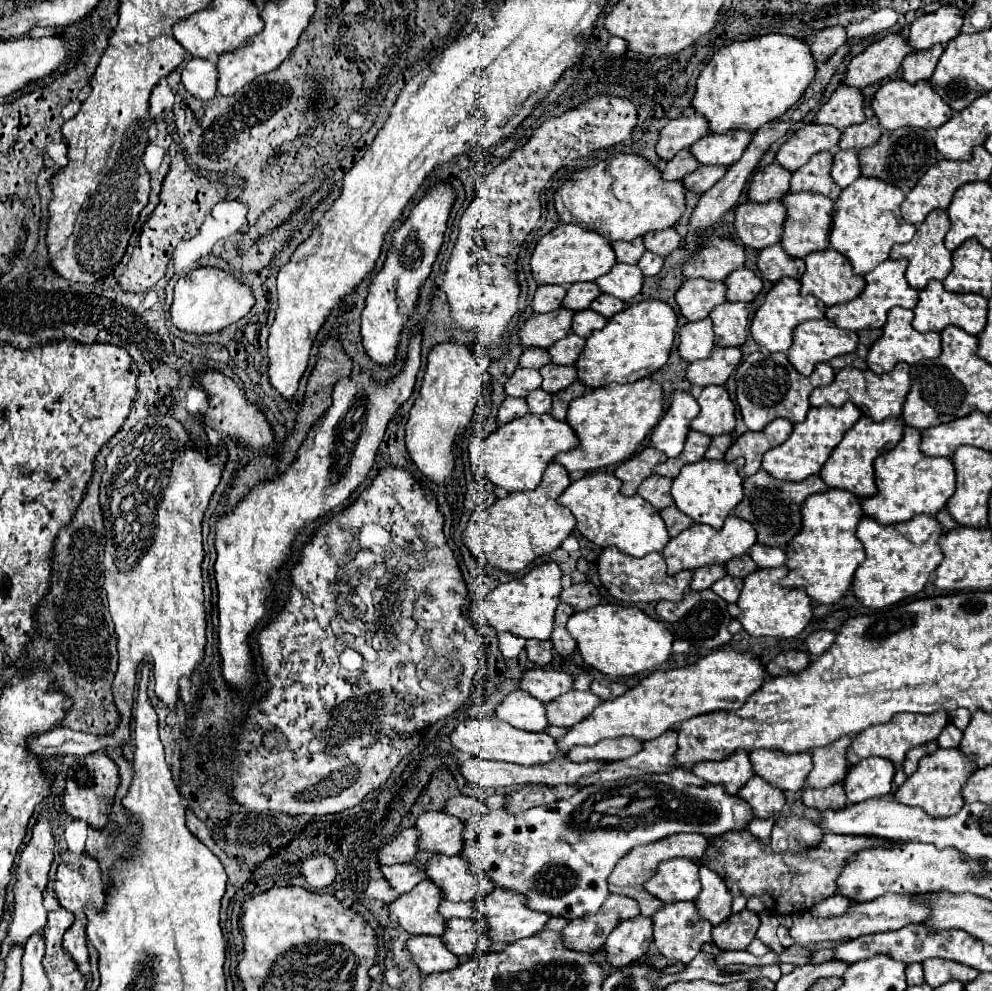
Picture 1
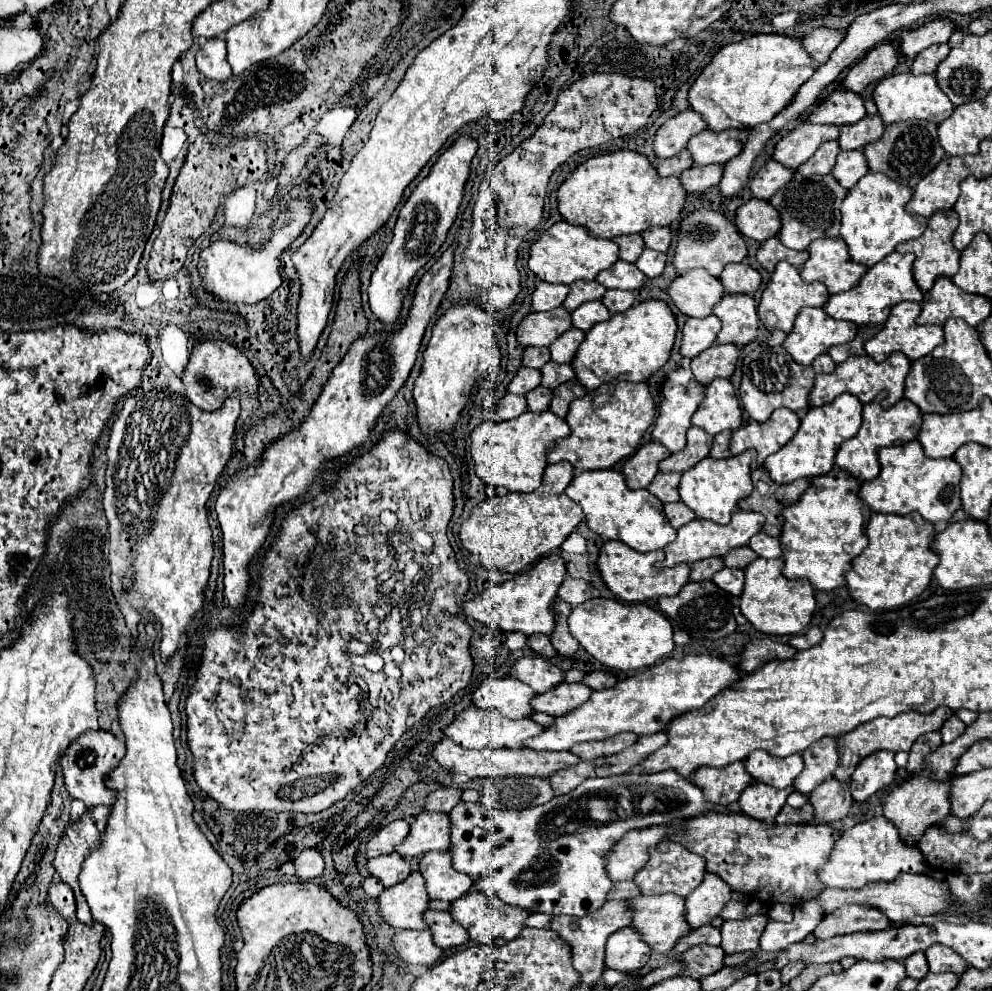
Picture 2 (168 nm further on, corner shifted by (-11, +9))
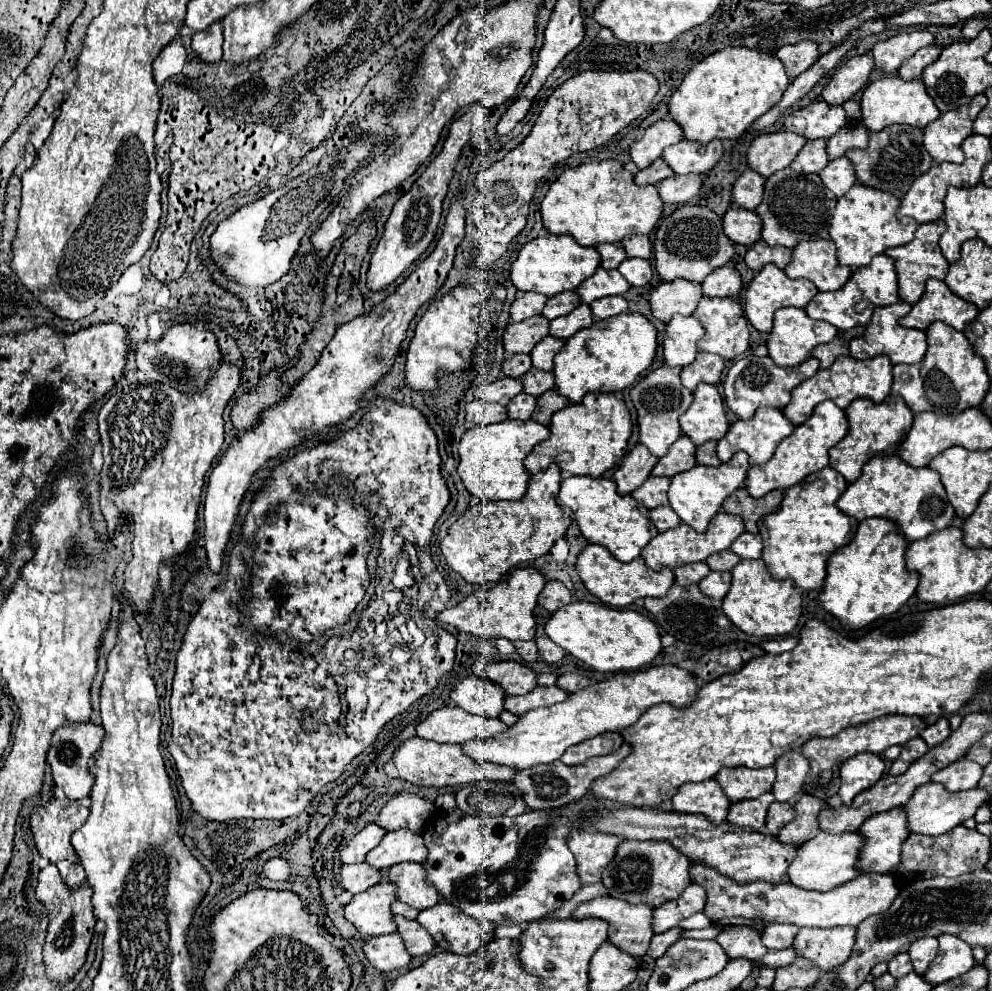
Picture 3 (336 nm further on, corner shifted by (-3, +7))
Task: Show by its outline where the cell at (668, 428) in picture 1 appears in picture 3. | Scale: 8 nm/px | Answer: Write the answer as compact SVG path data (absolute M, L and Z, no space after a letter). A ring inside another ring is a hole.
M661 366L653 372L649 372L633 390L631 390L631 398L635 402L637 408L637 424L639 424L639 440L641 444L645 444L655 456L665 456L669 446L681 436L681 428L679 428L679 416L689 408L689 404L693 402L693 392L687 390L681 384L679 378L679 368L671 368L671 366Z

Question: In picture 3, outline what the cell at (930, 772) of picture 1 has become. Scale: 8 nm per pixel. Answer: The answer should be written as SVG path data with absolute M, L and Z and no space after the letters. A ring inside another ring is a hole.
M891 808L867 818L859 832L867 836L863 858L859 858L863 872L891 872L901 866L901 846L909 836L903 808Z

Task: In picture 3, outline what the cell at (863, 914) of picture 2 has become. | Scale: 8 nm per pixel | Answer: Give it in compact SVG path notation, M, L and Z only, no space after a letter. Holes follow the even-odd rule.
M833 926L833 928L801 928L795 938L795 948L805 958L813 960L823 972L841 966L853 952L857 928Z

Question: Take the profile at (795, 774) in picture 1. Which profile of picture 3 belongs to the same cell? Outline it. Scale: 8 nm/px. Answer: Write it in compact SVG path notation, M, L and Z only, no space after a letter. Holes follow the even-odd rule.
M735 766L727 770L719 770L715 776L723 786L727 798L731 802L739 802L745 798L759 798L765 792L771 792L775 784L775 768L745 768Z

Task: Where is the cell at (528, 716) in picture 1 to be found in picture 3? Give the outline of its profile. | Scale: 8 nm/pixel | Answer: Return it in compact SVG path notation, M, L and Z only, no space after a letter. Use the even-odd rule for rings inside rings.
M469 676L463 678L451 692L451 700L455 706L463 708L465 712L477 714L477 716L487 716L487 718L497 718L505 708L505 690L489 682L481 676Z

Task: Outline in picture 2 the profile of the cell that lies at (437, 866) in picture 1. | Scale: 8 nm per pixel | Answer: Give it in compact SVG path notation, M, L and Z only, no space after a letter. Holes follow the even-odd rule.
M427 852L419 862L419 872L425 878L425 888L431 900L453 902L471 890L473 880L451 866L449 852Z

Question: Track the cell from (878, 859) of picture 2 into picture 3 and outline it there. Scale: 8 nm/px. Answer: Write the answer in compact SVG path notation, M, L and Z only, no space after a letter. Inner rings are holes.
M819 832L815 838L801 844L799 854L795 856L793 864L789 866L791 882L803 890L827 892L835 886L855 880L861 874L861 870L857 868L857 862L859 862L859 854L861 854L865 842L867 840L861 832L843 832L843 834Z

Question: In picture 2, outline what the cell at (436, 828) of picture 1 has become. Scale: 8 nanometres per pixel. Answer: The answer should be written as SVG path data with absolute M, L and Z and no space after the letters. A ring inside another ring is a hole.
M423 812L411 824L411 832L407 840L395 848L395 852L403 858L423 856L431 850L447 850L449 848L449 816L441 812Z

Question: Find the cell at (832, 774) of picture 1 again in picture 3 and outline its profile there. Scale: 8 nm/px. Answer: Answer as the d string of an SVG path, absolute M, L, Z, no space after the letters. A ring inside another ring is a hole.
M791 750L791 752L783 754L783 758L779 758L775 762L777 780L771 790L775 794L775 798L779 802L787 802L789 798L795 798L803 788L809 768L811 766L807 764L807 758L799 750Z

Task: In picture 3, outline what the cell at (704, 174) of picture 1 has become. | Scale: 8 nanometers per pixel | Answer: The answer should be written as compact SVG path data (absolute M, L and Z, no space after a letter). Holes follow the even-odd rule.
M685 174L685 176L673 176L657 184L659 196L665 204L685 204L693 196L699 194L703 184L703 178L699 174Z

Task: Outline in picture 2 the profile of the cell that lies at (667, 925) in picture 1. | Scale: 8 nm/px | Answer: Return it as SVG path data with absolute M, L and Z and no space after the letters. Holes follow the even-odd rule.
M663 894L663 896L635 896L629 900L629 908L633 910L633 922L631 926L639 932L641 940L645 944L649 944L649 948L653 952L665 954L669 952L675 942L689 934L691 928L683 916L683 898L675 896L675 894Z

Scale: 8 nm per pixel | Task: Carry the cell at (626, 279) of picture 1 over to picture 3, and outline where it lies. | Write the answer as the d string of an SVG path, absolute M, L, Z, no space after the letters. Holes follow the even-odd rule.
M599 266L597 272L577 288L577 294L583 298L585 304L591 304L593 300L599 300L605 296L625 294L629 288L631 284L617 270L603 270Z

